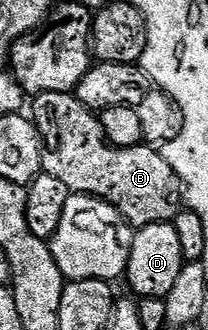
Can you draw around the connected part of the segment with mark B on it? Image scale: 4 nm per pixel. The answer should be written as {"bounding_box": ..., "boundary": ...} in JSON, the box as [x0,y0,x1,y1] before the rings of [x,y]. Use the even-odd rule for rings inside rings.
{"bounding_box":[32,93,184,230],"boundary":[[[39,93],[33,98],[32,109],[33,105],[34,113],[32,112],[32,120],[34,124],[38,126],[38,134],[42,136],[42,168],[45,173],[54,176],[55,179],[60,179],[60,183],[64,183],[64,187],[68,187],[71,194],[81,195],[91,199],[97,199],[97,197],[99,197],[100,200],[107,201],[107,203],[110,204],[107,206],[109,206],[113,212],[119,213],[135,230],[143,229],[144,226],[151,225],[152,223],[173,222],[174,216],[180,212],[184,205],[184,186],[157,148],[151,147],[146,143],[133,145],[132,147],[124,147],[123,149],[111,145],[102,130],[99,114],[95,112],[95,110],[88,108],[84,103],[80,103],[80,99],[74,93]]]}

